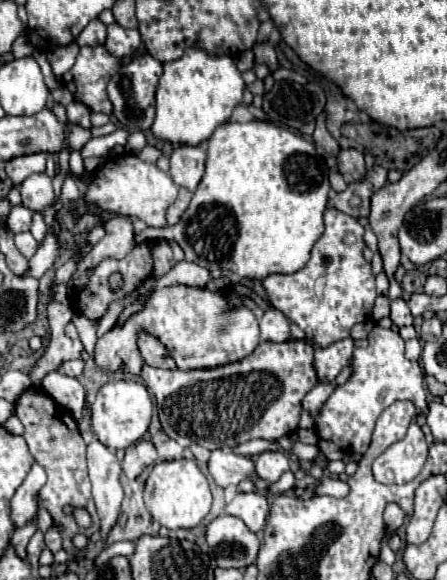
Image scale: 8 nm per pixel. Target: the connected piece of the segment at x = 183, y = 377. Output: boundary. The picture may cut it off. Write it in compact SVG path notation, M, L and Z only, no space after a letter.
M284 341L284 343L262 343L248 359L216 367L216 369L200 369L200 371L170 371L156 369L146 365L142 369L142 379L150 393L154 393L158 403L158 415L162 429L168 437L178 441L182 447L190 447L198 443L206 449L222 449L222 443L228 447L236 447L248 439L280 439L284 435L292 435L300 421L302 399L304 395L318 385L316 371L312 367L314 347L308 341Z

